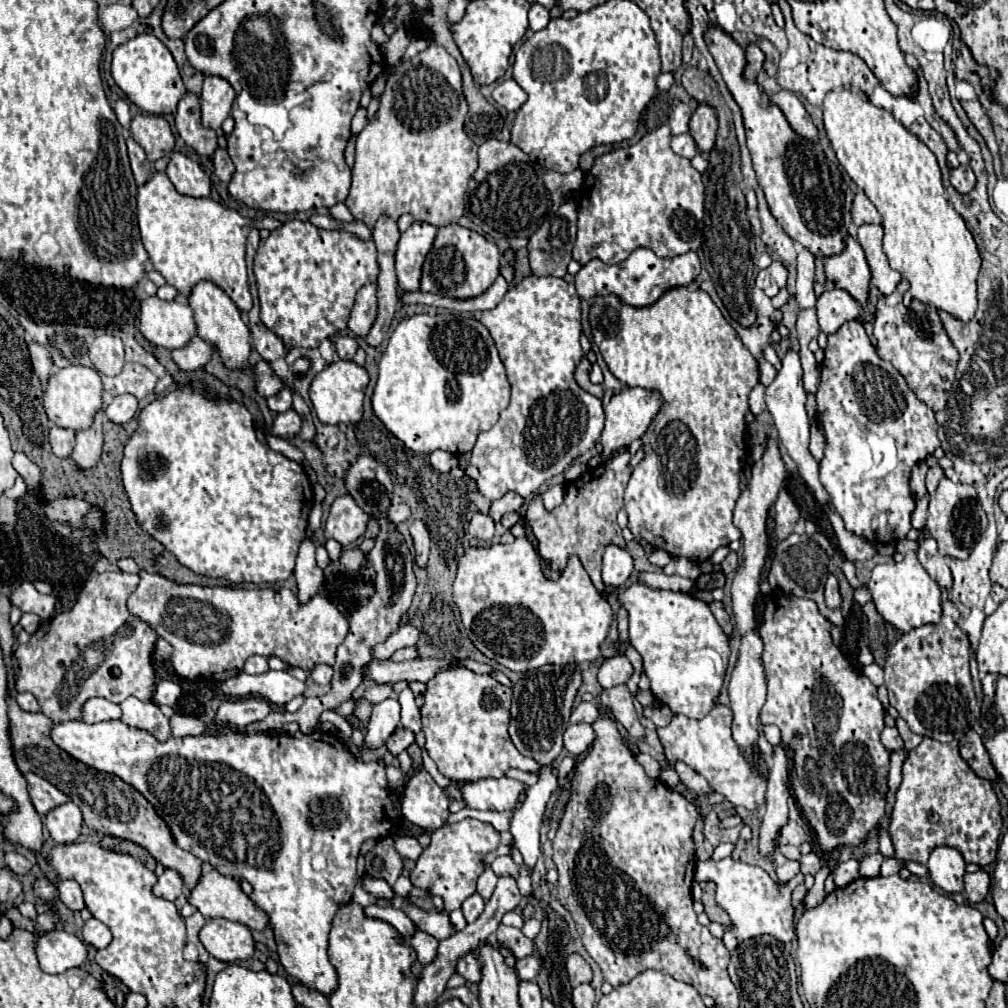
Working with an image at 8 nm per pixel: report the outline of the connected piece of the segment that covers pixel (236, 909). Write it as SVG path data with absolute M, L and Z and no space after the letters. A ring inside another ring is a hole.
M205 871L187 899L205 917L225 917L257 931L269 925L267 915L241 891L239 881L217 871Z

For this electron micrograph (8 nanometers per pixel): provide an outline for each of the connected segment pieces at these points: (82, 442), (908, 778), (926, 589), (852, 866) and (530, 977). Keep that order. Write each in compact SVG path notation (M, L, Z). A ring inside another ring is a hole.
M103 409L97 411L93 425L85 431L77 431L77 443L75 443L71 459L81 469L89 469L99 461L101 447L103 447L103 431L101 431L103 415L105 415Z
M923 737L921 745L911 749L903 763L903 781L897 789L889 835L901 861L927 863L927 855L935 847L949 845L959 849L967 863L985 867L995 861L999 847L1003 827L999 811L999 799L991 789L991 783L977 777L961 759L957 741L941 743L931 737ZM933 813L939 815L937 823L931 823Z
M919 539L899 541L897 553L903 555L903 561L877 565L873 569L871 581L867 583L867 589L873 595L877 611L883 615L887 623L895 625L903 633L909 633L911 629L927 623L939 623L941 619L941 589L917 561L917 549L919 549Z
M855 859L851 861L845 861L845 863L839 863L839 867L835 869L835 887L841 889L845 885L849 885L851 881L855 881L859 877L859 863Z
M529 955L529 957L523 957L523 959L517 959L517 965L515 965L515 971L517 971L517 977L521 981L535 981L539 971L541 971L543 963L539 957L535 955Z

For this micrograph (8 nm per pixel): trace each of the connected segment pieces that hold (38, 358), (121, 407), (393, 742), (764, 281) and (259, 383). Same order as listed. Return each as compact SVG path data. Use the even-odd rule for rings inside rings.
M29 343L29 355L31 355L31 363L33 363L33 371L37 373L37 377L41 379L41 383L45 385L47 379L49 379L49 369L53 369L53 361L51 361L51 355L49 351L39 345L39 343Z
M127 393L125 395L117 395L113 399L113 403L105 409L105 413L107 413L107 417L113 423L123 425L123 423L127 423L127 421L131 421L135 417L135 413L137 413L137 399L133 395L127 395Z
M399 727L399 729L389 737L389 741L387 741L387 749L389 749L393 755L397 755L397 753L401 753L403 749L407 749L407 747L413 745L413 743L415 743L415 735L413 735L413 731Z
M773 261L767 269L761 269L757 275L755 285L765 291L767 297L775 297L779 289L783 289L787 283L787 269L781 261Z
M263 359L255 363L253 375L255 375L255 391L257 391L261 397L265 397L265 399L283 389L281 379L273 373L273 369L269 367L269 363L263 361Z

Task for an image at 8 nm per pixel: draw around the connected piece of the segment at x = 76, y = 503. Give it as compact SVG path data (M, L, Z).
M57 497L57 501L45 503L45 513L51 521L61 521L63 525L77 527L81 517L87 513L89 503L79 497Z

